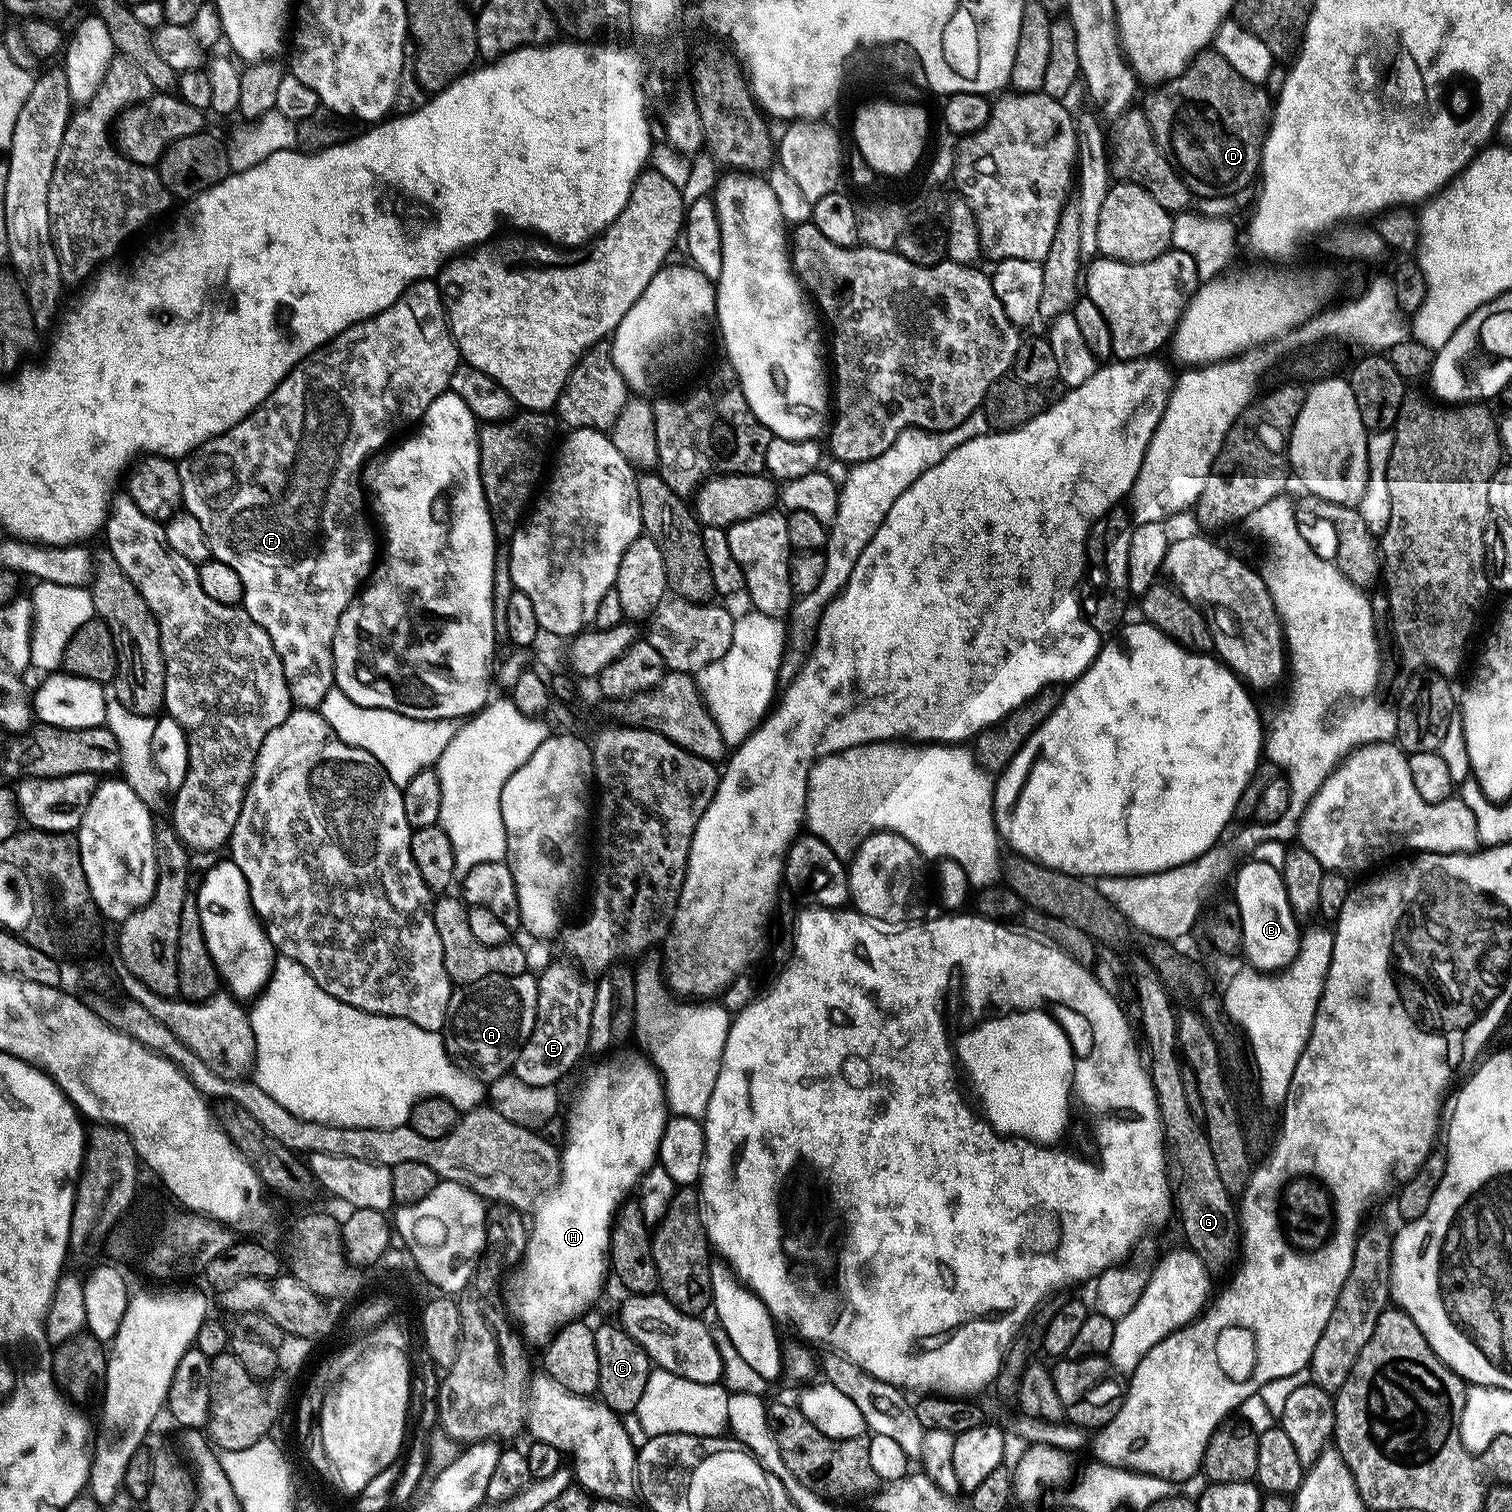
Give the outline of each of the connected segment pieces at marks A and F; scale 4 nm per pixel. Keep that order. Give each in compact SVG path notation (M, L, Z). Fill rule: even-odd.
M531 971L523 972L517 976L488 976L484 980L479 980L473 984L467 985L466 991L468 992L463 996L463 991L453 991L450 1002L448 1003L448 1022L444 1025L444 1049L448 1051L449 1057L453 1061L460 1062L464 1059L463 1063L466 1065L467 1071L471 1072L473 1076L479 1078L481 1081L489 1082L488 1080L496 1080L499 1076L504 1076L513 1071L518 1054L523 1050L524 1044L530 1038L530 1034L534 1030L534 1022L536 1021L536 1003L538 1002L538 986L536 985L537 977Z
M432 278L417 280L409 284L404 289L404 293L386 310L382 310L368 320L359 320L357 324L348 325L333 340L328 341L323 348L316 349L305 360L298 361L286 374L286 378L282 378L280 385L245 418L245 422L262 436L260 460L254 464L254 468L250 470L250 474L246 478L240 478L240 468L236 464L236 460L230 454L216 450L214 446L212 446L212 450L206 446L206 450L210 452L206 456L206 460L192 462L187 455L179 461L180 481L184 495L183 507L186 509L187 515L198 518L198 522L208 539L211 559L220 560L224 564L228 564L230 570L238 572L244 587L242 607L250 619L258 622L258 626L262 626L262 630L266 630L266 634L270 634L270 642L274 642L274 650L282 662L284 677L292 695L293 705L297 709L319 709L326 694L334 687L334 658L332 657L334 634L338 630L338 622L342 618L342 614L356 599L374 567L372 555L375 552L377 555L378 548L377 545L376 548L372 545L372 532L368 529L368 516L364 513L366 492L362 487L362 469L369 457L379 453L389 443L387 440L392 436L392 428L400 428L403 424L410 423L411 420L419 421L423 417L424 411L430 406L430 402L434 402L434 398L438 398L443 392L449 391L452 375L459 363L461 363L460 352L456 349L452 329L448 327L444 298L437 281Z

